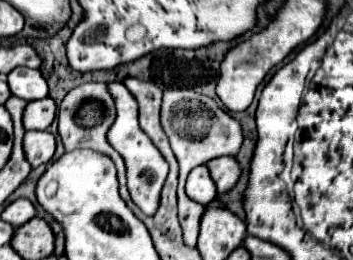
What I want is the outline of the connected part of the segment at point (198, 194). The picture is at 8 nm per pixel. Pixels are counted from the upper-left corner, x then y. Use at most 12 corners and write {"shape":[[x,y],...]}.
{"shape":[[194,167],[186,195],[208,205],[216,199],[216,185],[206,167]]}

